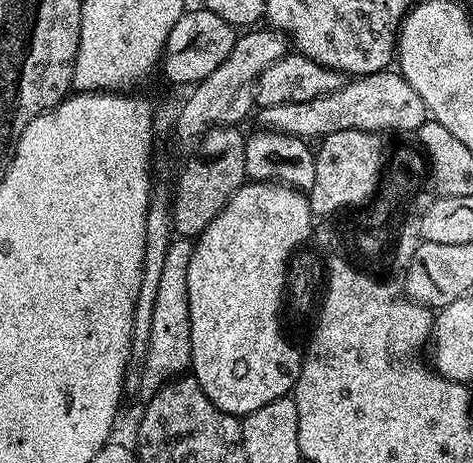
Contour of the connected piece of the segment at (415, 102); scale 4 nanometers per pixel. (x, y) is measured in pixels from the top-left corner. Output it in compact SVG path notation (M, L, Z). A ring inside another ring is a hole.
M385 71L368 73L341 84L333 93L322 95L318 99L306 99L306 103L282 103L281 105L263 106L255 114L261 130L269 133L285 133L305 139L322 139L334 135L334 131L370 131L387 134L388 129L397 129L400 133L419 130L429 116L427 107L422 103L422 95L406 83L399 72Z

